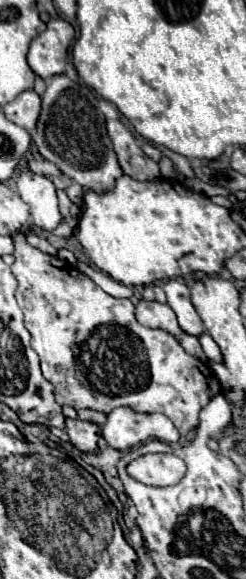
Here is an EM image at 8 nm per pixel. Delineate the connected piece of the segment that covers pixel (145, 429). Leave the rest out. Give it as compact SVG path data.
M114 408L102 428L102 436L114 450L130 450L150 438L176 444L180 434L164 414L140 414L130 408Z

